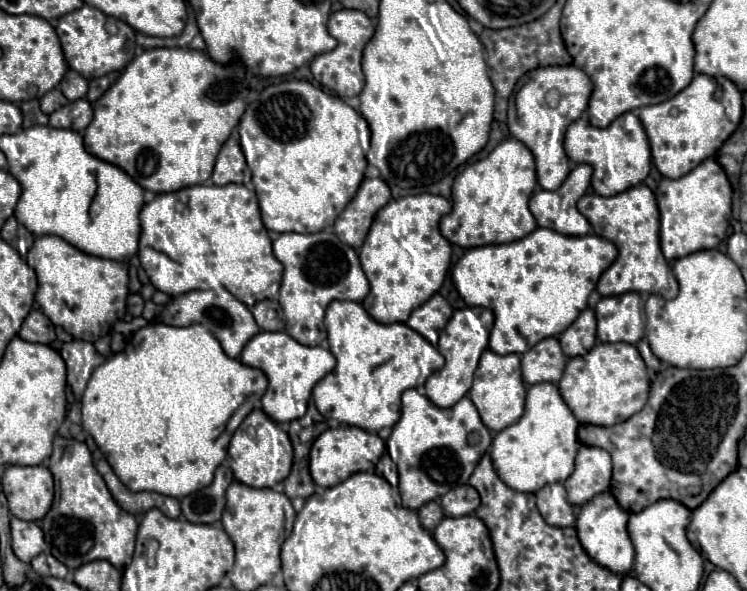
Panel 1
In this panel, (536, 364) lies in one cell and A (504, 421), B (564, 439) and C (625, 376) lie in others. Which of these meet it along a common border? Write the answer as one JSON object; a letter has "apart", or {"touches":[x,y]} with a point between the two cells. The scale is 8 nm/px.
{"A":{"touches":[521,372]},"B":{"touches":[542,382]},"C":{"touches":[563,370]}}

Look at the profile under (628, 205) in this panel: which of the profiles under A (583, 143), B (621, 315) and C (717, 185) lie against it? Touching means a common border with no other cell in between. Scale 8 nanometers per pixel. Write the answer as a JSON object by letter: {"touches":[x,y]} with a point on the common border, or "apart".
{"A":{"touches":[616,193]},"B":{"touches":[622,294]},"C":{"touches":[659,228]}}

